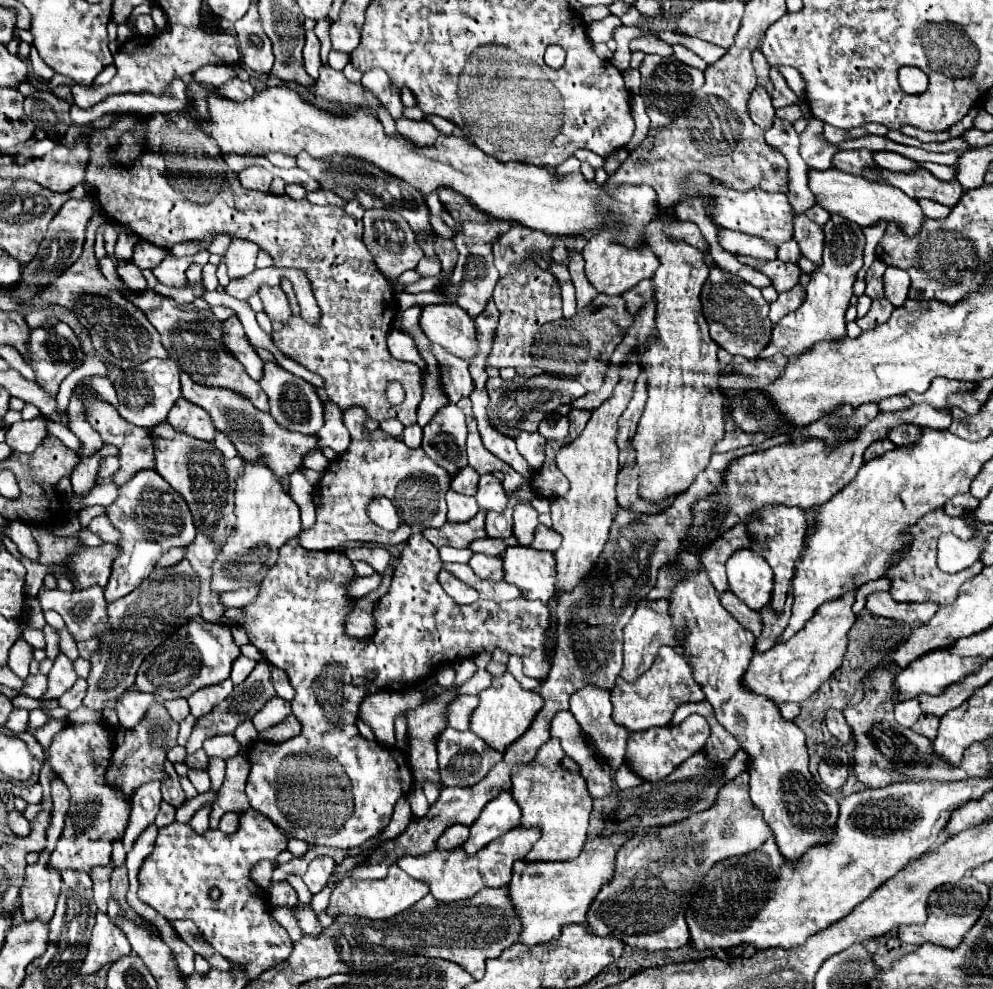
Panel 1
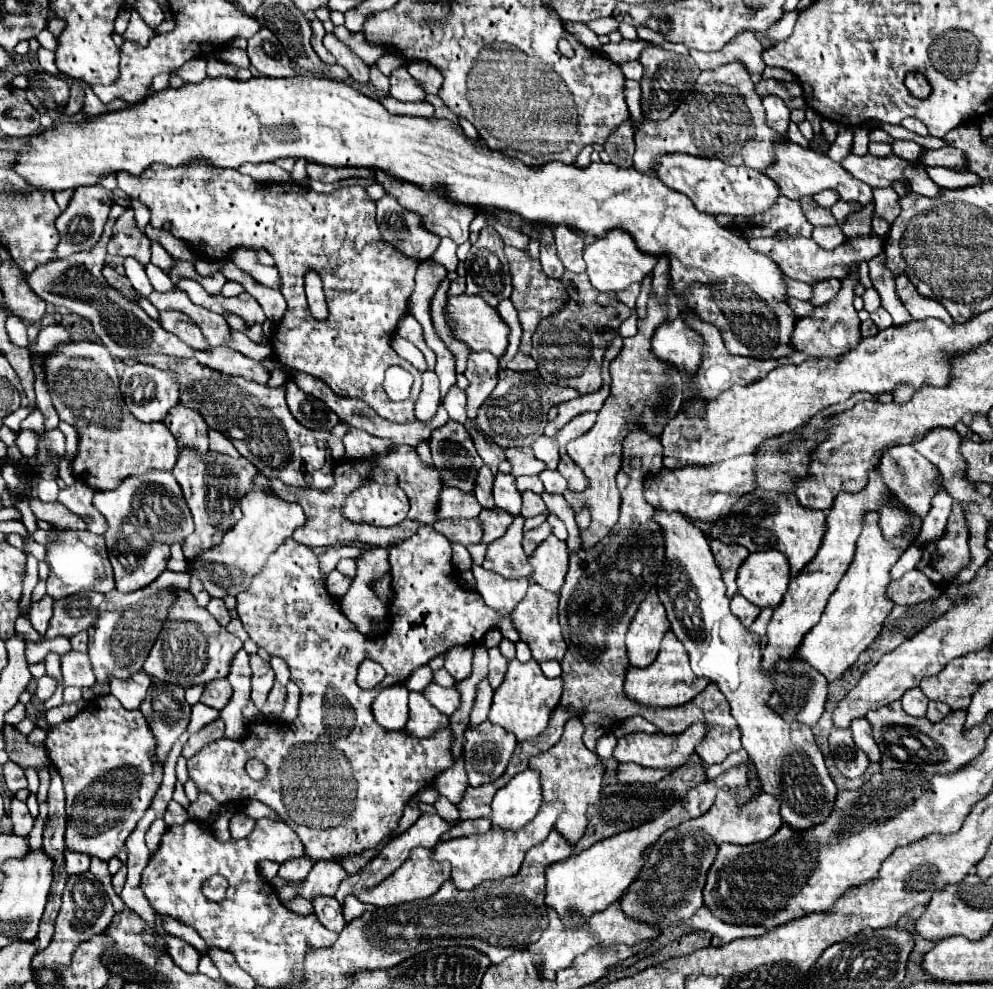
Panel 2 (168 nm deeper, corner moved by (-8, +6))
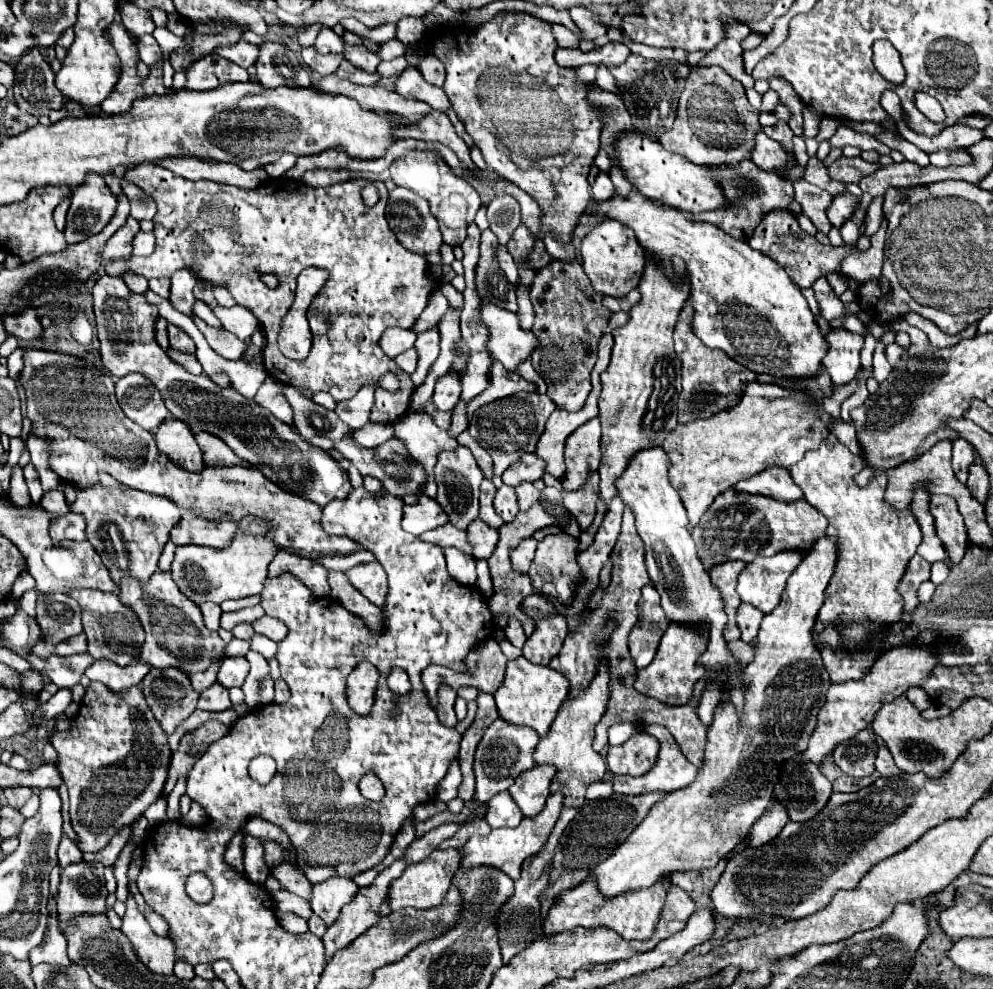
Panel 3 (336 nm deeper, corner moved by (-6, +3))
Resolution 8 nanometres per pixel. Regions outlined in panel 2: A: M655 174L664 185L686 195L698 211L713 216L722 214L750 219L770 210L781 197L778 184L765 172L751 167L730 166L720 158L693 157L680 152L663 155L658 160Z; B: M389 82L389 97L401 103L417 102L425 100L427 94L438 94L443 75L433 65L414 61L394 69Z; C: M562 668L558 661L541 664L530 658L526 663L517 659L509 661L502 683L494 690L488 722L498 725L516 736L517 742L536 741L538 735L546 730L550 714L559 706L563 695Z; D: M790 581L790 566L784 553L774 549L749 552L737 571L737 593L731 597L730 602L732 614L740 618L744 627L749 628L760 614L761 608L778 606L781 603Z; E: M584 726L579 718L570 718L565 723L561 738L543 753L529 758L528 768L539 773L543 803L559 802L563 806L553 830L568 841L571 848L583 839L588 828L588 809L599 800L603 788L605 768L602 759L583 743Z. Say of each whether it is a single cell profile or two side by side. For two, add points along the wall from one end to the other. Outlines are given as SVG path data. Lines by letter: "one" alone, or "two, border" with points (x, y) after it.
A: one
B: two, border (406, 66), (406, 70), (426, 94)
C: two, border (539, 664), (539, 669), (546, 677), (560, 677)
D: two, border (737, 592), (749, 600), (760, 608)
E: one

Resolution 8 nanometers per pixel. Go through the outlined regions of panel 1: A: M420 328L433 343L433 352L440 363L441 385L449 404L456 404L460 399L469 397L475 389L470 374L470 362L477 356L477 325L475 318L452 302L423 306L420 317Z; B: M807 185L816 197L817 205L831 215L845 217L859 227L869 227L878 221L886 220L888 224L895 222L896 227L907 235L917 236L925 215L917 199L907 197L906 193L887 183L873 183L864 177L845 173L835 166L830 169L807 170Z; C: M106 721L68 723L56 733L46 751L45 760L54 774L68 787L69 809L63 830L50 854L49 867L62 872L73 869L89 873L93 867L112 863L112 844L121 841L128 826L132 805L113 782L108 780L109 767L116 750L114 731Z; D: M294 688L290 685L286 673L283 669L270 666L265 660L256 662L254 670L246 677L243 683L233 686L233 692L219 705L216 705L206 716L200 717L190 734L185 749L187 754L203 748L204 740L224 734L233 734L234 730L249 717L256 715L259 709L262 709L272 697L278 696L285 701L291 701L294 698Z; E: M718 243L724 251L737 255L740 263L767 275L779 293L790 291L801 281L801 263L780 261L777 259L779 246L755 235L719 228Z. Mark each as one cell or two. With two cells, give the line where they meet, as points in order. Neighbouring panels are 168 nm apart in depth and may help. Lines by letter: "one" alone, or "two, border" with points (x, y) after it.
A: two, border (433, 344), (440, 344), (450, 352), (470, 360)
B: one
C: one
D: two, border (271, 666), (269, 676), (276, 695)
E: two, border (737, 256), (741, 254), (765, 259), (776, 258)

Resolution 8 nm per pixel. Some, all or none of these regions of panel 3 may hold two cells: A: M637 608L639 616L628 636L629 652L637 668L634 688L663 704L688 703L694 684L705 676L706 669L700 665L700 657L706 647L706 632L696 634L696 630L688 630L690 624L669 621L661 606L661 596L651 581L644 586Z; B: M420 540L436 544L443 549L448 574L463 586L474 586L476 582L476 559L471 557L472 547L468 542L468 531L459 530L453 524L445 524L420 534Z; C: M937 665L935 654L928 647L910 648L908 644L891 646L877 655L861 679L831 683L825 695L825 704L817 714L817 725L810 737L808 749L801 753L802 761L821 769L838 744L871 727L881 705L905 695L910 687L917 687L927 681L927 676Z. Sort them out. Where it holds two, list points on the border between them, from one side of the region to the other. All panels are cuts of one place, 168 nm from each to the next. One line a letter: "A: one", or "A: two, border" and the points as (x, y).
A: two, border (670, 621), (659, 639), (657, 649), (651, 661), (644, 667), (637, 669)
B: two, border (443, 549), (447, 546), (453, 546), (470, 554)
C: one

